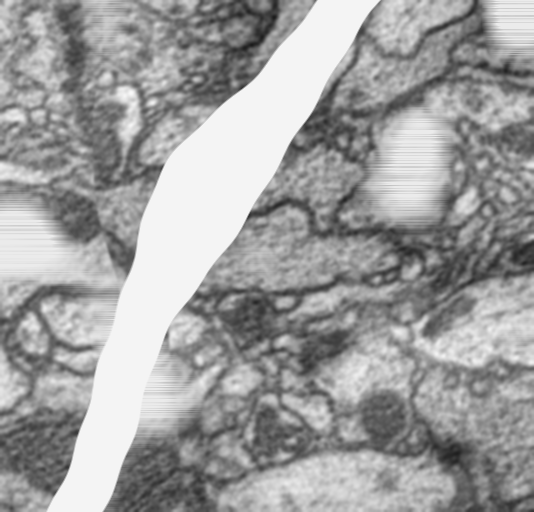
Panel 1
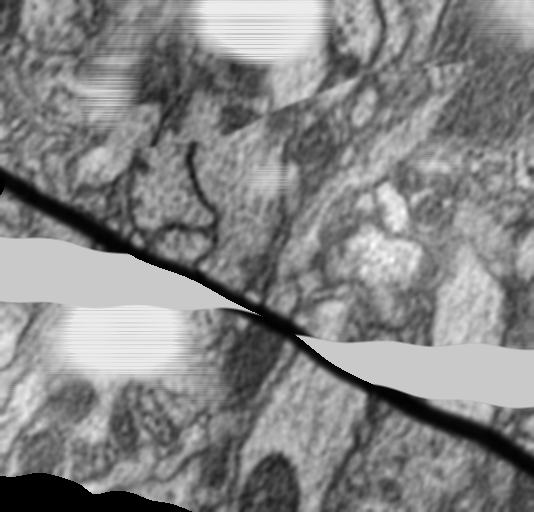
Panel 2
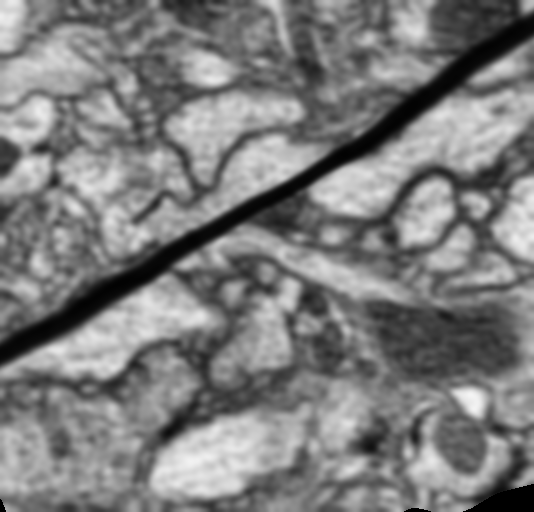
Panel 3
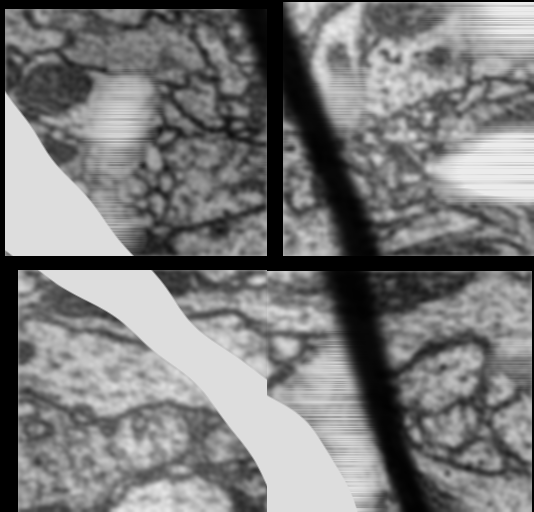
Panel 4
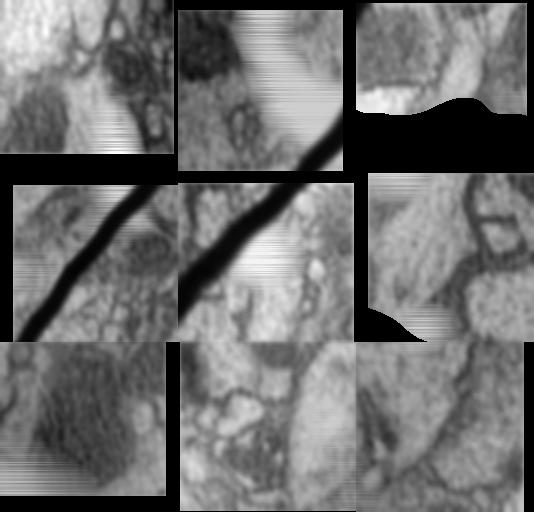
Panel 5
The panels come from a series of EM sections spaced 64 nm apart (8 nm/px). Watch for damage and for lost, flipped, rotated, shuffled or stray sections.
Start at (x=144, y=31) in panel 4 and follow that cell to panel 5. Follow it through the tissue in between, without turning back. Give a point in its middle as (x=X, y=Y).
(x=332, y=48)

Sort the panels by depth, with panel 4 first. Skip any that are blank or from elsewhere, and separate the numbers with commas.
4, 3, 2, 5, 1

